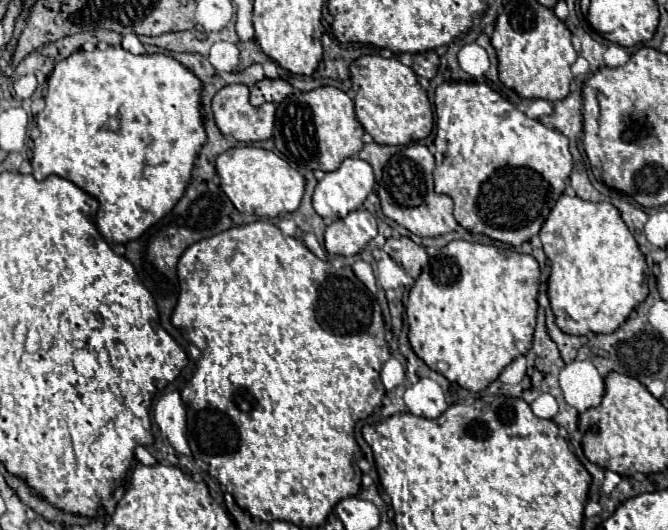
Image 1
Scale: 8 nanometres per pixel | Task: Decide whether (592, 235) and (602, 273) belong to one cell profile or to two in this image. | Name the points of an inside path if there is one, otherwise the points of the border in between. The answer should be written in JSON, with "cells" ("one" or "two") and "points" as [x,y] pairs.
{"cells":"one","points":[[597,253]]}

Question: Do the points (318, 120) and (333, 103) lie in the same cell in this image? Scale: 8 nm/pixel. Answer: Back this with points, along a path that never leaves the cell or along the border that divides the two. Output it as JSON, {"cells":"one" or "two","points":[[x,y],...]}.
{"cells":"one","points":[[327,117],[329,104]]}

